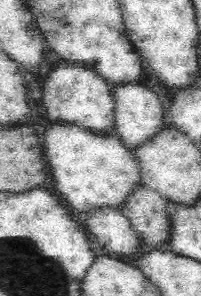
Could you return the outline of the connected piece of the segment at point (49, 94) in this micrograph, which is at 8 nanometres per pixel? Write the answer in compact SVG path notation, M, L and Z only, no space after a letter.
M65 60L54 63L42 83L42 103L51 121L86 127L98 135L112 135L114 129L114 100L106 78L88 67Z

